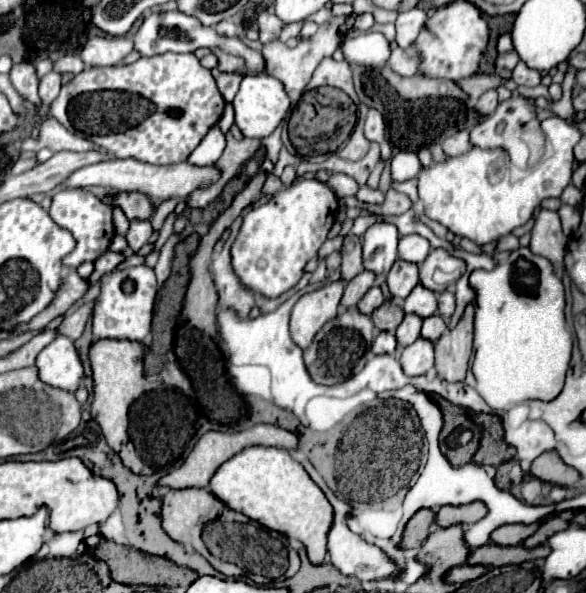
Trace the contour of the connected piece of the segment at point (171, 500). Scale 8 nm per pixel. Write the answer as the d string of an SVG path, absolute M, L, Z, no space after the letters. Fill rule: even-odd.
M184 488L184 490L168 490L162 498L162 512L160 512L160 518L162 518L162 528L164 532L180 542L180 544L194 544L194 550L202 556L206 556L208 562L214 569L221 572L227 577L242 577L243 570L234 563L223 561L214 557L206 547L206 544L202 542L202 526L210 520L240 520L240 522L250 522L244 514L240 512L234 512L230 510L228 506L224 506L212 492L208 492L206 488Z

